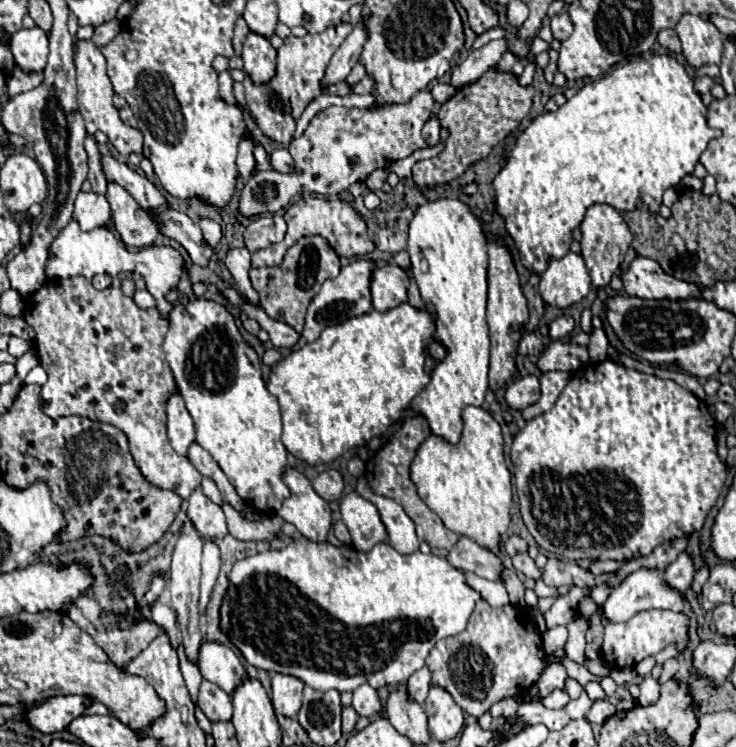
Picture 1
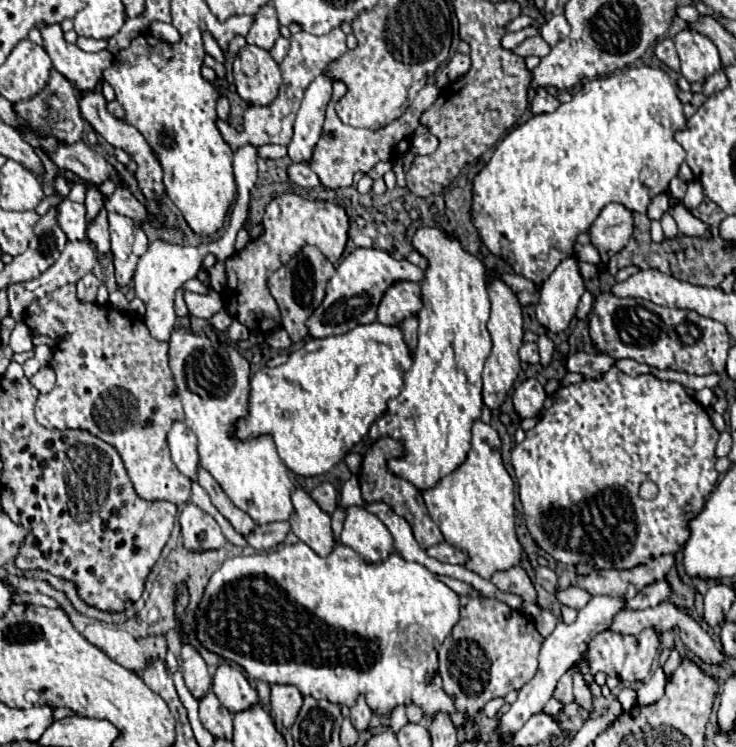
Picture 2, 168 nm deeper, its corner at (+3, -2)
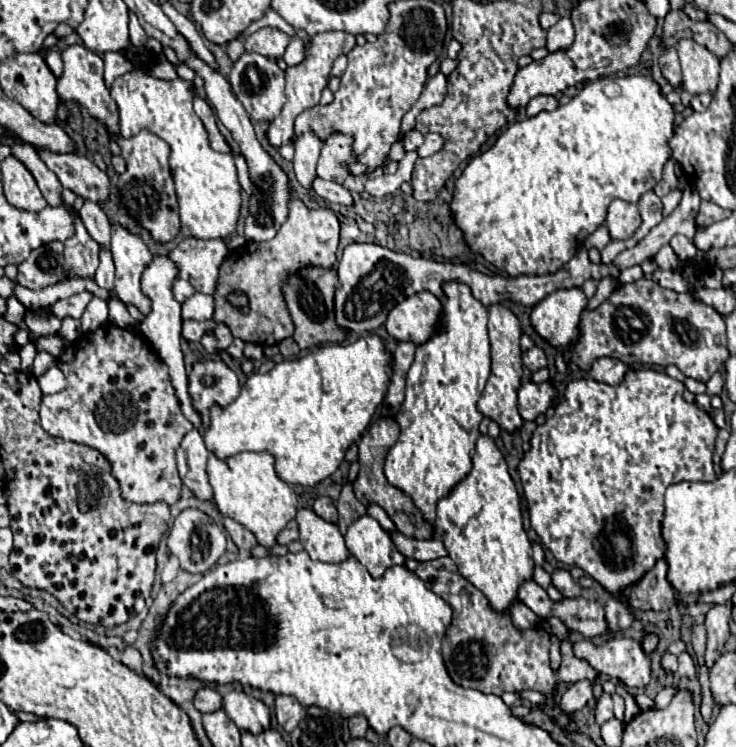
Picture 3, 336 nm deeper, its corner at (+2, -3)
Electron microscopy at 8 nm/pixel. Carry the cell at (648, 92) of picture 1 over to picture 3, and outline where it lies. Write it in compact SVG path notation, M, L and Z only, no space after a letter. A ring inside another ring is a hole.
M602 77L586 83L570 103L512 123L488 151L470 159L454 185L450 203L454 223L474 253L480 253L510 277L556 273L574 257L584 239L604 223L608 205L614 199L636 203L642 193L654 189L662 177L664 163L672 155L668 147L674 135L672 125L672 105L650 77Z

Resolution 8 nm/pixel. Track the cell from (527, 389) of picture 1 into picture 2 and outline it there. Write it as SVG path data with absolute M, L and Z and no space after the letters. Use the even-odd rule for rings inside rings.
M527 378L525 382L521 382L515 392L513 392L513 406L515 412L521 418L533 418L537 416L537 412L543 408L545 402L545 390L539 384L539 380L535 378Z

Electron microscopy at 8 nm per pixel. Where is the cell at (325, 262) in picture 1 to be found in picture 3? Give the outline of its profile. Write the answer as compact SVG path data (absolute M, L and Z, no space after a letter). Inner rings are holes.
M304 267L300 273L290 275L284 285L286 305L292 315L292 321L296 325L294 341L300 345L302 351L312 349L316 345L324 343L342 343L346 339L346 329L342 329L334 321L334 289L336 289L338 277L332 269L324 267Z

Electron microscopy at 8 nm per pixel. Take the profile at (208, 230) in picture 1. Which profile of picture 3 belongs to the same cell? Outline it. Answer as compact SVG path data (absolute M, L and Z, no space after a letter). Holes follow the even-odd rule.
M182 239L170 253L170 261L178 265L178 277L192 283L200 293L212 295L218 279L218 267L228 255L228 247L222 239Z

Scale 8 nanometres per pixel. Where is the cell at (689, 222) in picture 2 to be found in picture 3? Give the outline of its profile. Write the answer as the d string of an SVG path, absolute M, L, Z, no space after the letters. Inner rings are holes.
M670 159L664 167L664 175L654 187L654 193L670 193L676 187L676 175L674 175L674 159Z

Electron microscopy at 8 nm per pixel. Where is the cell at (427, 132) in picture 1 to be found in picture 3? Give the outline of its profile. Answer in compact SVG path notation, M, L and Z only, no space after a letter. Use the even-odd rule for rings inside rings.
M428 133L424 135L424 145L418 149L418 155L419 157L430 157L436 151L440 151L442 145L444 145L444 139L438 133Z

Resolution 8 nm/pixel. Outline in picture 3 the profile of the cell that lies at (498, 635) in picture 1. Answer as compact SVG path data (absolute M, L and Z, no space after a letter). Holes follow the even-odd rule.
M438 557L426 563L406 559L404 565L410 571L414 571L426 583L428 589L434 589L436 595L442 595L442 599L450 603L454 609L452 623L446 629L446 637L442 639L444 663L454 683L462 687L478 689L482 693L494 693L494 695L502 695L504 691L534 689L548 695L548 705L554 705L554 699L552 699L554 685L562 681L576 683L582 679L594 679L598 675L588 661L574 657L570 641L562 643L564 661L560 671L554 673L550 669L550 659L548 659L550 635L542 627L518 631L506 613L494 613L488 605L488 599L458 573L450 557ZM478 655L484 655L484 661L480 661ZM480 663L486 663L486 665L480 665ZM482 667L486 667L486 675L478 675L476 669L482 669Z

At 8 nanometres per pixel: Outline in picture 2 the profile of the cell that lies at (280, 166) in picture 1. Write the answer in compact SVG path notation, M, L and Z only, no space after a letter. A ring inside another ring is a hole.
M289 164L287 174L289 174L289 180L295 182L297 186L303 186L303 188L319 186L317 174L311 172L311 168L307 164Z

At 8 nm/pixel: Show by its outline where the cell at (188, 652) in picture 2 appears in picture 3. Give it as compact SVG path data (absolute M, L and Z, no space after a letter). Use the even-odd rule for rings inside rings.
M202 687L194 697L194 705L200 713L214 713L214 709L222 709L222 695L210 687Z

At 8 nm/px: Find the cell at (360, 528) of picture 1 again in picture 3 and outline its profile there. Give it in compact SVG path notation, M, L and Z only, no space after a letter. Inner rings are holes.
M368 515L356 519L344 539L352 557L356 557L372 577L382 577L386 569L404 563L404 555L394 547L390 535Z

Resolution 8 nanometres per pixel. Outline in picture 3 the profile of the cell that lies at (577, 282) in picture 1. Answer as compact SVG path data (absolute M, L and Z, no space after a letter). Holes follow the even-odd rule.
M558 289L534 305L530 321L536 333L552 347L568 345L578 337L578 321L588 299L582 289Z

